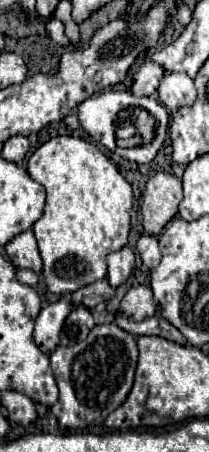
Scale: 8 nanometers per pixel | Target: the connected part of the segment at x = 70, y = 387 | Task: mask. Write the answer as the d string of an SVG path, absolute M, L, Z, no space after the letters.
M115 323L95 325L85 341L71 347L57 347L51 353L51 369L59 387L59 401L51 409L61 429L85 429L103 425L109 413L121 407L131 393L137 367L135 337L119 329Z

